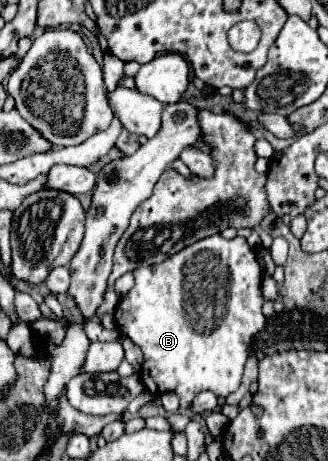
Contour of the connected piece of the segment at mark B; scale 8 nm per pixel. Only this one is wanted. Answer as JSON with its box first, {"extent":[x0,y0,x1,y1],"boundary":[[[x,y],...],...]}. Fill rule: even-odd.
{"extent":[115,234,265,412],"boundary":[[[215,234],[169,256],[163,264],[137,268],[133,274],[135,286],[117,304],[115,322],[119,334],[143,350],[141,380],[145,388],[151,394],[175,392],[181,400],[181,412],[187,412],[193,396],[201,390],[211,390],[217,396],[235,392],[241,384],[251,338],[265,326],[265,316],[261,314],[261,266],[247,240],[241,236],[227,240]]]}

